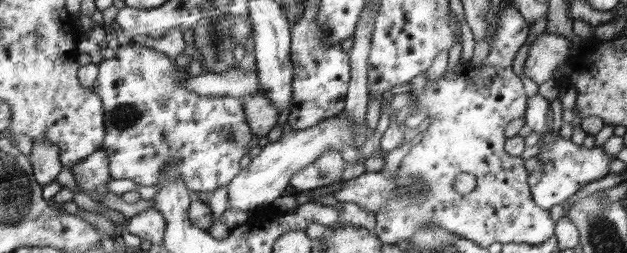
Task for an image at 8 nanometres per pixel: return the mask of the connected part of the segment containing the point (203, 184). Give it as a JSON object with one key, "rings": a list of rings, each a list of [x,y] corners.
{"rings":[[[135,41],[118,46],[114,57],[99,63],[92,87],[104,103],[107,132],[101,149],[109,155],[112,180],[129,179],[138,186],[156,186],[163,179],[163,171],[175,167],[191,192],[213,193],[238,176],[240,159],[252,137],[249,123],[244,121],[240,99],[194,93],[184,87],[184,78],[188,74],[188,70],[178,67],[176,61],[163,52],[150,46],[140,47]]]}

